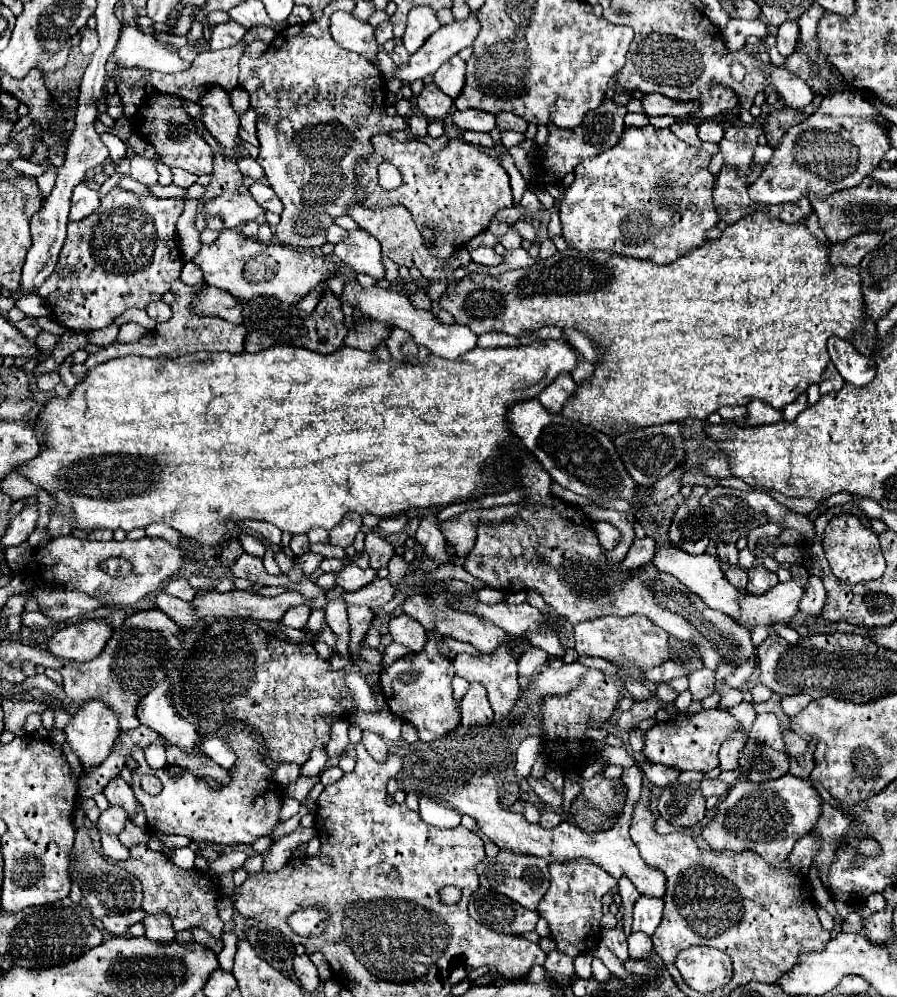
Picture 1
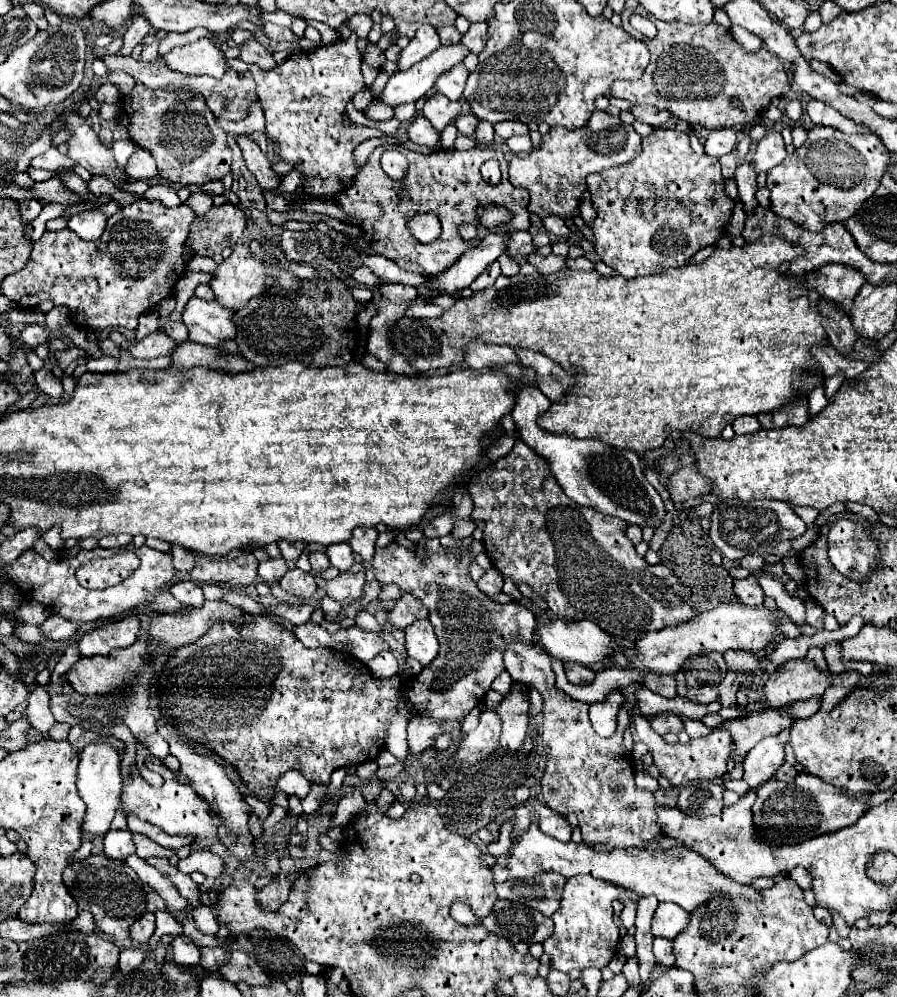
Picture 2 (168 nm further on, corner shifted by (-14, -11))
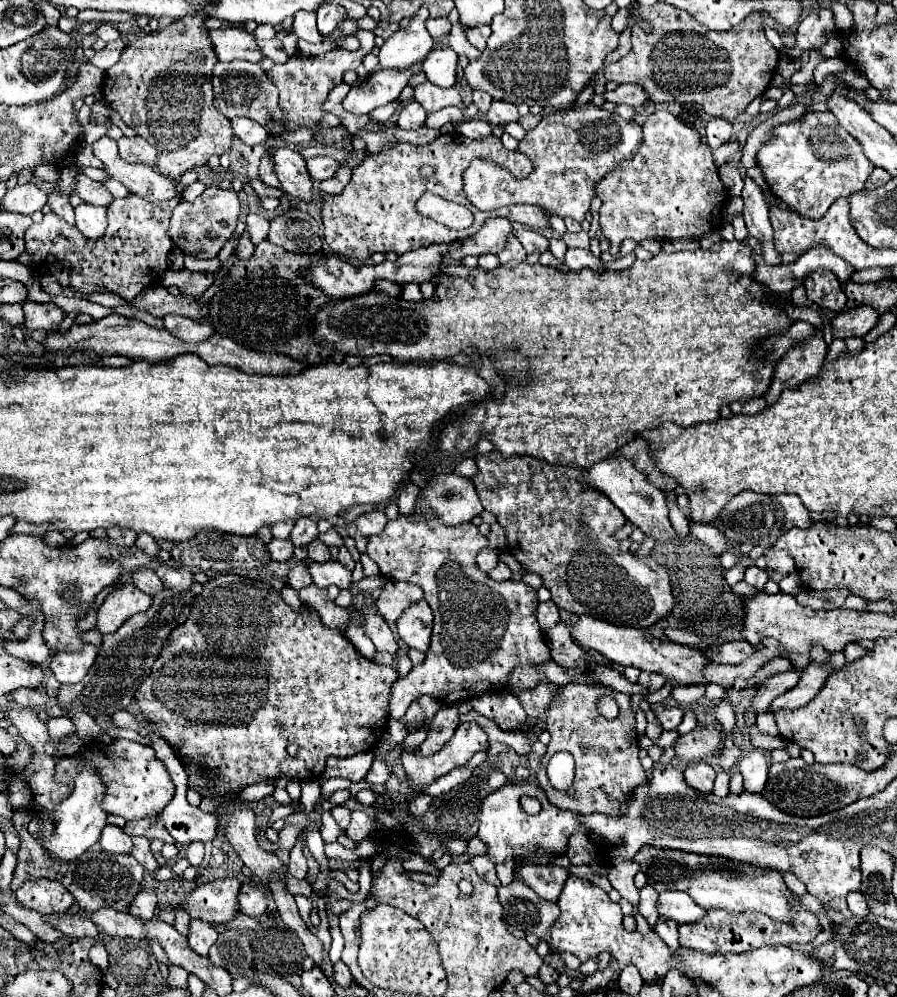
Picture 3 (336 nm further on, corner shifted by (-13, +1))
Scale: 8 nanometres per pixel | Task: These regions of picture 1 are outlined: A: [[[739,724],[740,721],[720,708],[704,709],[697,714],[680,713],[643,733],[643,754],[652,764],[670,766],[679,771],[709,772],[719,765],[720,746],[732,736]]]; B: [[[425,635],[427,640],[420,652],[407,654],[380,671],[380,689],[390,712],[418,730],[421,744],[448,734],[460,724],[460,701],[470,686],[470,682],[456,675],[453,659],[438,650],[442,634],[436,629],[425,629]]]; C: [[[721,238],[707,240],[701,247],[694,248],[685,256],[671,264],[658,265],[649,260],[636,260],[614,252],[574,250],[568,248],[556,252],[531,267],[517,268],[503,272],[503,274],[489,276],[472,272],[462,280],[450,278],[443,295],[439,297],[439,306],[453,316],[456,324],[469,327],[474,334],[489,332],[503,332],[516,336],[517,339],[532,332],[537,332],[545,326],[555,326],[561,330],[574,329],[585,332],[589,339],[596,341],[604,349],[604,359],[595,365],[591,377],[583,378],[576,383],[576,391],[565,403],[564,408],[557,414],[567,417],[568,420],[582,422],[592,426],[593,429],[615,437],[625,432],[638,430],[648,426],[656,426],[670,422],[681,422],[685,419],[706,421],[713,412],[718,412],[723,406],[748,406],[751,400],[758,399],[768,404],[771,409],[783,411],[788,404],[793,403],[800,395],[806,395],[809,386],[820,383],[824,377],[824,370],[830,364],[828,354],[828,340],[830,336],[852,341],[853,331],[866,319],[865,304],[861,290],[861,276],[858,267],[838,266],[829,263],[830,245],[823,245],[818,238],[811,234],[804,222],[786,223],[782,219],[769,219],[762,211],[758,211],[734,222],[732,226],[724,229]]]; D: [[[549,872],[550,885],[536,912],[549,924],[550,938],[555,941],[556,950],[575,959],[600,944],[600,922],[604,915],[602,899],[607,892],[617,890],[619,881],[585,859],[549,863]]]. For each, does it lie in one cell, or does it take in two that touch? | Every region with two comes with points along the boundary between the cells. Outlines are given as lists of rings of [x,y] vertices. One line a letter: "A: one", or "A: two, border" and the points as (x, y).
A: one
B: two, border (456, 675), (451, 681), (451, 687), (454, 702), (458, 709)
C: one
D: one

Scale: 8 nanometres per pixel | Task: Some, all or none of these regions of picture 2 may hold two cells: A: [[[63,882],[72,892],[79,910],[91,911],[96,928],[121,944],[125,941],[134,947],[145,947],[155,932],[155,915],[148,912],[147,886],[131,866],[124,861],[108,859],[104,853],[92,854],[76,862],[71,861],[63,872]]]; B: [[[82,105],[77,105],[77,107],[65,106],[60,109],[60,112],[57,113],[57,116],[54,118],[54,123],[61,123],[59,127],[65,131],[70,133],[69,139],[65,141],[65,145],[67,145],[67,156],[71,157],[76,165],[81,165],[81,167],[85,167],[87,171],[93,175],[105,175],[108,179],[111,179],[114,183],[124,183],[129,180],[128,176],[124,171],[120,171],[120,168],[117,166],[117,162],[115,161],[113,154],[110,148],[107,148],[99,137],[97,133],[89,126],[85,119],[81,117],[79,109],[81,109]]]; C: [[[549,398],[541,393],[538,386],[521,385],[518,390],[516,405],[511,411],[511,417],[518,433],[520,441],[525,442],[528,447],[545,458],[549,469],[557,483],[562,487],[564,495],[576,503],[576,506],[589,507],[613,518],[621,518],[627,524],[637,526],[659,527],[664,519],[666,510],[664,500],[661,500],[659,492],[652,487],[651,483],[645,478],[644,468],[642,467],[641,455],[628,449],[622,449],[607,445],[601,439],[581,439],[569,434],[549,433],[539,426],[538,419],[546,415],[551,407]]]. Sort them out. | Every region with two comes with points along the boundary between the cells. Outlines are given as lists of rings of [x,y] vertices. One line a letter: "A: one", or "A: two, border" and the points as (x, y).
A: two, border (147, 912), (137, 918), (128, 928), (129, 940)
B: one
C: one

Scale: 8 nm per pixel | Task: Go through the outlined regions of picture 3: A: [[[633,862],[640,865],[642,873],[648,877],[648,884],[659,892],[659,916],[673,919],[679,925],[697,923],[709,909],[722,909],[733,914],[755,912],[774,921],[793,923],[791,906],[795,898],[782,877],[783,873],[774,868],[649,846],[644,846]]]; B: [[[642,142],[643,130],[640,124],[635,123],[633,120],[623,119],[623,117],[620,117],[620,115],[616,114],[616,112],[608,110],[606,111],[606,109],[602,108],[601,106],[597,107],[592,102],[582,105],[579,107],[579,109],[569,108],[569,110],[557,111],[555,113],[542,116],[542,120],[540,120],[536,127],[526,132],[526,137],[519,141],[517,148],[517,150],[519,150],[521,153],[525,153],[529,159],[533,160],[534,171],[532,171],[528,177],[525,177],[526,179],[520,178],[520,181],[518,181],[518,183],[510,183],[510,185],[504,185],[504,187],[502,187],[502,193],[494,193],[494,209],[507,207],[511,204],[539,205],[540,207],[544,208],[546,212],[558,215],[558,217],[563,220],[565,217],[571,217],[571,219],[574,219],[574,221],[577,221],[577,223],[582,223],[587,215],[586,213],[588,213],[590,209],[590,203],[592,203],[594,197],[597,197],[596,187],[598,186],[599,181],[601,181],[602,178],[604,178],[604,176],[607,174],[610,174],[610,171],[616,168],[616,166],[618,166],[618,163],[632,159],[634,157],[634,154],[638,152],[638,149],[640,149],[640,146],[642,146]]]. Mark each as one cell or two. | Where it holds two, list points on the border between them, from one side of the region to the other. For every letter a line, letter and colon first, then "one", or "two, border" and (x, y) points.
A: two, border (659, 892), (663, 890), (684, 890), (703, 908), (707, 909)
B: one

